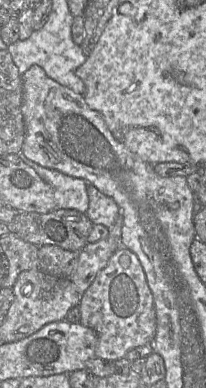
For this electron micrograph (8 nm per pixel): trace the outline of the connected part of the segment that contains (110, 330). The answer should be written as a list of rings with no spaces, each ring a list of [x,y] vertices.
[[[119,247],[107,265],[97,274],[89,288],[81,295],[78,304],[80,324],[92,329],[97,335],[96,358],[115,361],[125,358],[127,352],[136,347],[152,344],[156,334],[156,313],[153,295],[137,255],[125,247]]]

